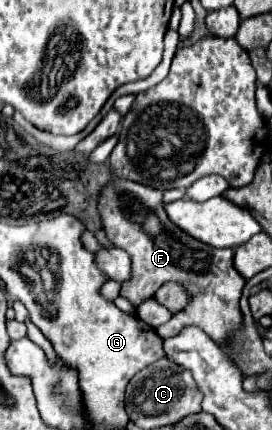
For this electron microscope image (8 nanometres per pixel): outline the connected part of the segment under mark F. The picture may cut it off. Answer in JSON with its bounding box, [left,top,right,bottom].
[98,178,244,344]

